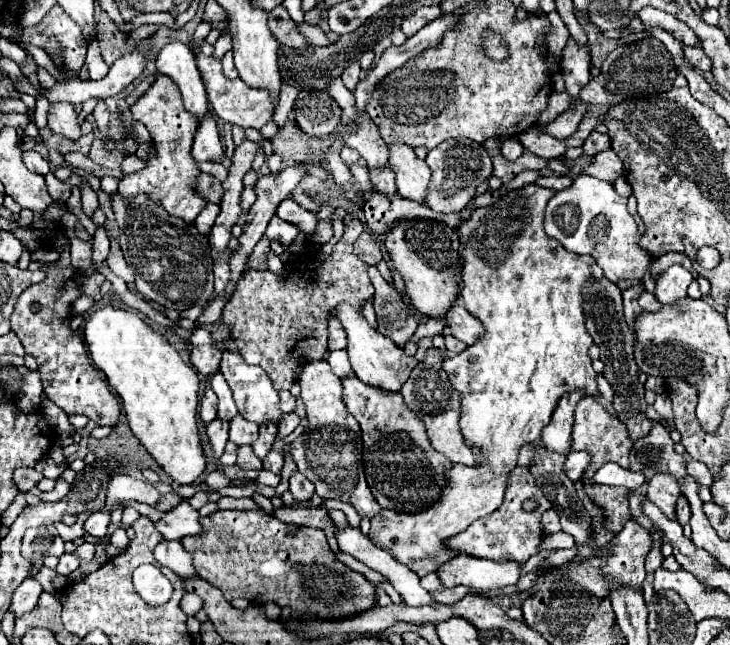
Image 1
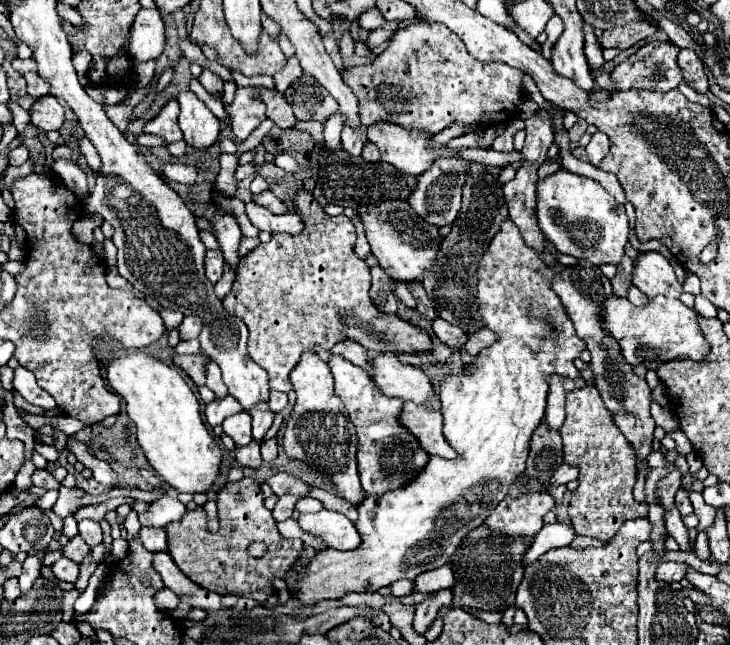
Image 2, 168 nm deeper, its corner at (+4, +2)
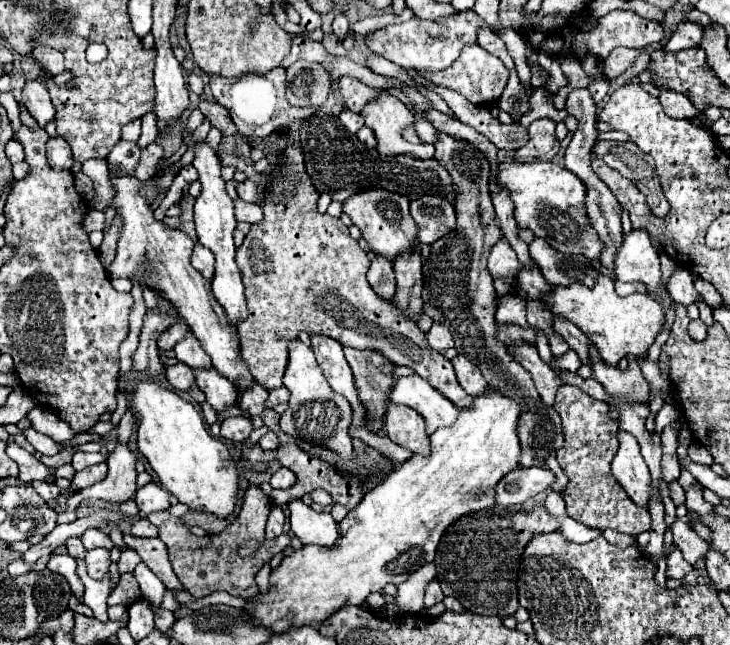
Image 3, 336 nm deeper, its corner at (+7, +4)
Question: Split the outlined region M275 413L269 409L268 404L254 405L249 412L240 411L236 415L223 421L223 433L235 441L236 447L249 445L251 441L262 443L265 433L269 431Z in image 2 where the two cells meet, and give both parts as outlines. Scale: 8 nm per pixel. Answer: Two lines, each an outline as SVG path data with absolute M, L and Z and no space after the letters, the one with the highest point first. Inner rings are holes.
M268 404L254 405L248 413L252 417L253 440L260 444L273 423L275 413L269 409Z
M245 410L225 419L221 427L223 433L235 441L236 447L249 445L251 441L254 441L252 436L252 417Z

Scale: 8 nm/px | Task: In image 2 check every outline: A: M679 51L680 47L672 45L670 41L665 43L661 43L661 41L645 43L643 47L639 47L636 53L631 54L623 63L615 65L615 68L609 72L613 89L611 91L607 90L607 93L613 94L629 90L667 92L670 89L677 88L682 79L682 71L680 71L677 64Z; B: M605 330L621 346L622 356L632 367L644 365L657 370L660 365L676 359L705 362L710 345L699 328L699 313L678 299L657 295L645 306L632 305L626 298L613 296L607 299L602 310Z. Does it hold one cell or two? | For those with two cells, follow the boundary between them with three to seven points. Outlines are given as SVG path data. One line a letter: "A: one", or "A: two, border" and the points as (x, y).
A: one
B: one

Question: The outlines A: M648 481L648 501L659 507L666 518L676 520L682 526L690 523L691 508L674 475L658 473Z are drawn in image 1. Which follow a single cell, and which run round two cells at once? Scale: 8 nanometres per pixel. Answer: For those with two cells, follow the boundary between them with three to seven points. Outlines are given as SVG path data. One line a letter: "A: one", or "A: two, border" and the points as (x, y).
A: two, border (682, 494), (675, 501), (676, 519)

